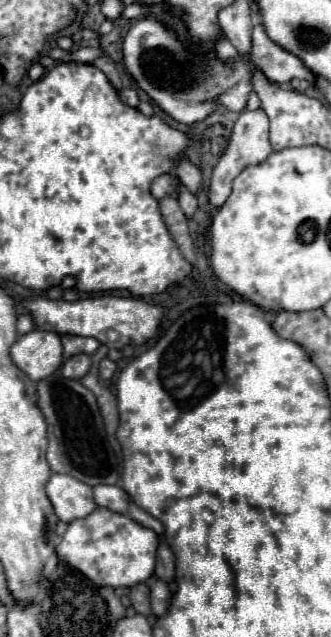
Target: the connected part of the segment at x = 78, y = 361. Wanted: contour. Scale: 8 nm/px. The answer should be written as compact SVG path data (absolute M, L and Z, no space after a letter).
M76 355L70 357L64 365L62 365L62 375L66 375L66 379L82 379L88 371L90 371L90 357L88 355Z

